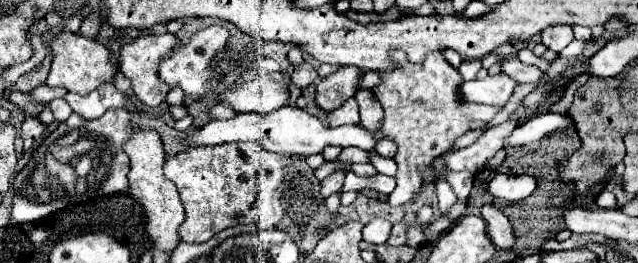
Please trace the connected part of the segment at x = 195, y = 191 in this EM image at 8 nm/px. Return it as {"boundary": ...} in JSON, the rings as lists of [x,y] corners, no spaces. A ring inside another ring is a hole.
{"boundary":[[[229,142],[207,148],[195,146],[167,158],[165,176],[175,182],[187,212],[187,218],[179,228],[181,240],[187,244],[203,244],[221,230],[237,224],[265,226],[267,218],[278,220],[273,207],[275,188],[279,182],[285,182],[285,175],[298,172],[295,164],[287,159],[280,162],[273,152],[257,146],[257,142]],[[281,165],[285,170],[283,174]]]}

